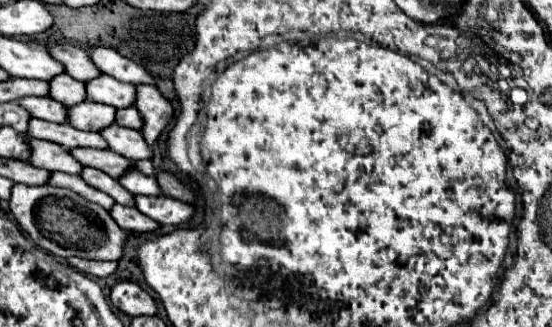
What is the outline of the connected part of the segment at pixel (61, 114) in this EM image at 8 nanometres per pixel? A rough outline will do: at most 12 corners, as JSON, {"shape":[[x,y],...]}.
{"shape":[[26,97],[20,105],[36,119],[68,121],[68,109],[50,97]]}

